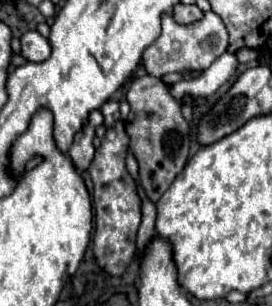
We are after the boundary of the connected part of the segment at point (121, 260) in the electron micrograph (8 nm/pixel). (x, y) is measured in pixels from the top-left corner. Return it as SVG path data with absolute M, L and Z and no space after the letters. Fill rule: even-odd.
M117 120L115 126L107 128L101 146L95 150L95 158L89 166L93 180L93 206L95 206L95 234L93 234L93 254L97 264L111 276L121 276L135 254L137 228L141 222L141 200L135 190L135 182L125 168L129 148L129 136L123 122Z

